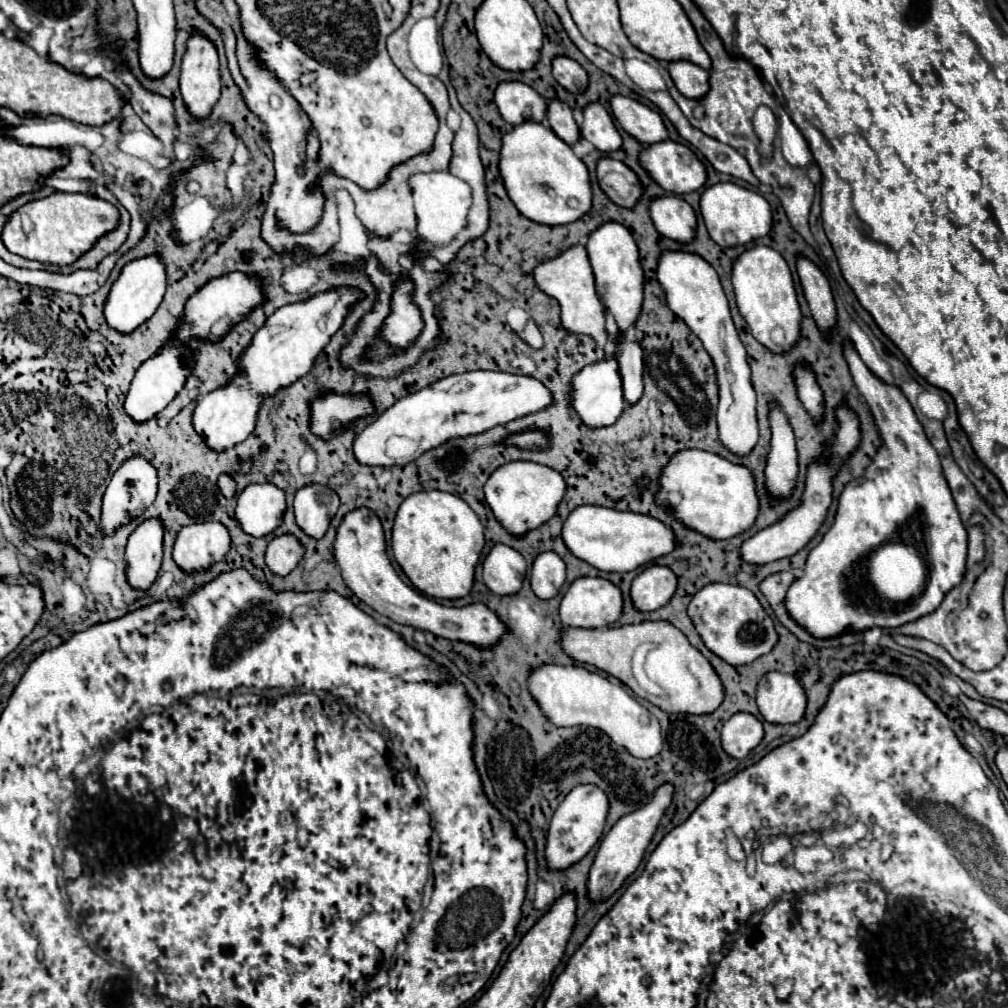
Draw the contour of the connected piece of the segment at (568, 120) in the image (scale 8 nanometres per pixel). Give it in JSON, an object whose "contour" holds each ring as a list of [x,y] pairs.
{"contour":[[[551,100],[549,108],[547,108],[547,120],[553,128],[553,132],[569,146],[573,146],[581,134],[579,134],[579,126],[573,118],[573,112],[567,104],[563,104],[561,100]]]}

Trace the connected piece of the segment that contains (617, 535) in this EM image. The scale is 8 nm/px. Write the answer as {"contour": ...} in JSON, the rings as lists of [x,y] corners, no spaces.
{"contour":[[[577,506],[563,522],[561,538],[569,552],[597,570],[635,570],[677,548],[675,532],[657,518],[599,506]]]}

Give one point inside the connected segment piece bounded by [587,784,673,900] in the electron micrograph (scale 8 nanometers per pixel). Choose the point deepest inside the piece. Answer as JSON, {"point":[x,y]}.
{"point":[621,851]}

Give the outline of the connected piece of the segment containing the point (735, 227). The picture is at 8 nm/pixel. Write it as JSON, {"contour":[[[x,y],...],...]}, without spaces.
{"contour":[[[719,182],[711,188],[707,188],[701,196],[701,214],[705,220],[705,226],[709,230],[709,236],[719,246],[743,246],[749,244],[755,238],[763,238],[771,230],[771,208],[769,202],[743,186],[737,186],[733,182]]]}

